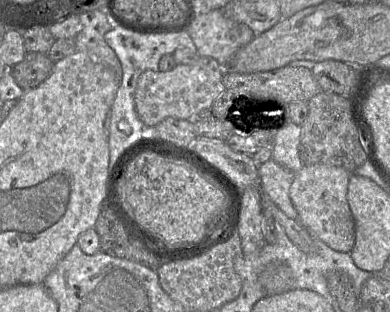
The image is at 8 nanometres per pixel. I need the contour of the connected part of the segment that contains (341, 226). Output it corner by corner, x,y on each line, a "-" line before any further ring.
332,165
303,166
300,171
294,174
289,189
291,202
298,213
298,222
310,232
312,238
318,238
333,250
342,253
350,253
355,244
355,222
347,201
350,175
344,168

